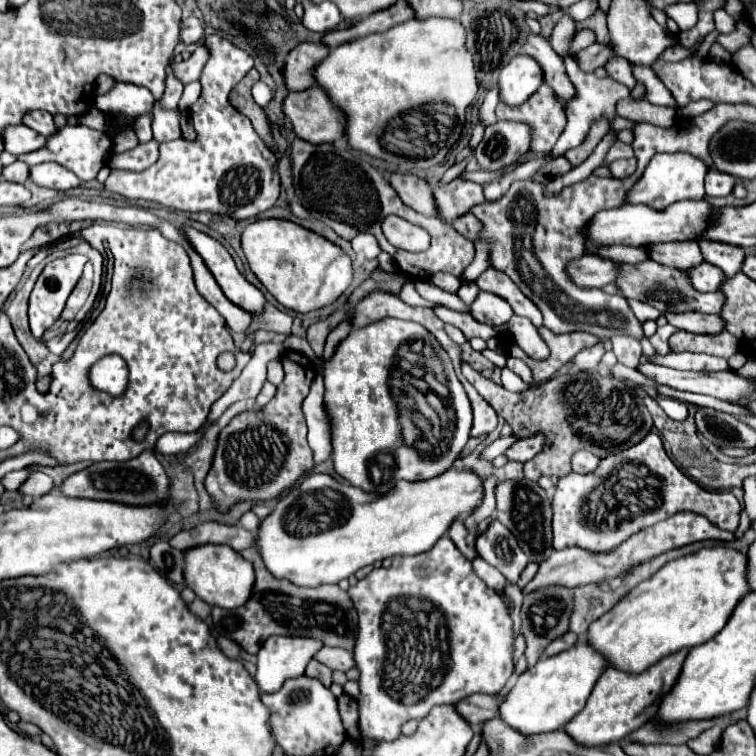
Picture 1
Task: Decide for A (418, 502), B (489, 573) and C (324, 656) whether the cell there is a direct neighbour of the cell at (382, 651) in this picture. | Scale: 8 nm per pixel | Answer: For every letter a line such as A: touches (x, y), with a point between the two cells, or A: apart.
A: touches (421, 552)
B: touches (481, 577)
C: touches (354, 659)

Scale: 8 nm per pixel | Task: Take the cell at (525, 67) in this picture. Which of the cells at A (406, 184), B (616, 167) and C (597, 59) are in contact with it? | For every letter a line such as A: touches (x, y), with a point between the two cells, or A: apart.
A: apart
B: apart
C: apart

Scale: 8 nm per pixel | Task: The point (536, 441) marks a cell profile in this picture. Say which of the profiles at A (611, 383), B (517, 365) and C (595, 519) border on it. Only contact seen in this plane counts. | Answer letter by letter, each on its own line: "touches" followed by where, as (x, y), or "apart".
A: touches (542, 445)
B: apart
C: apart

